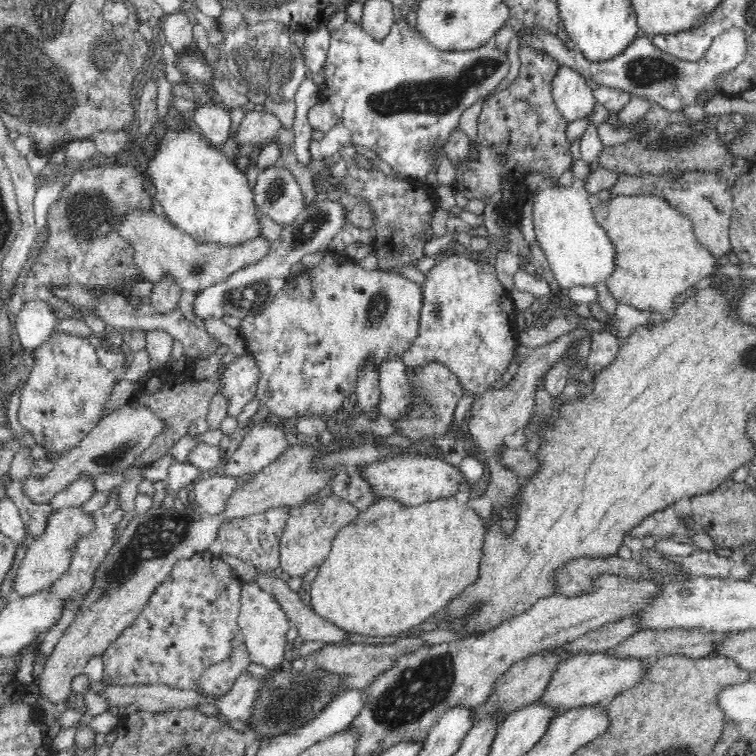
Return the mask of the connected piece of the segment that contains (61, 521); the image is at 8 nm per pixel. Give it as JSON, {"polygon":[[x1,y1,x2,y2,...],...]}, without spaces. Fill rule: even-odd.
{"polygon":[[81,507,54,509,48,518,44,532,31,540,24,560,21,560,20,566,18,566,18,574,14,576,13,597,36,594,59,580,60,576,70,568,74,544,78,540,90,536,90,532,94,532,94,523,93,514,84,512]]}

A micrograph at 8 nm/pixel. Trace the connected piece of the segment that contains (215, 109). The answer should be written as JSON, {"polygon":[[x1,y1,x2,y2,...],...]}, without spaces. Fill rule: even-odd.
{"polygon":[[216,104,202,105,188,117,192,125,211,144,225,150,230,131,230,107]]}

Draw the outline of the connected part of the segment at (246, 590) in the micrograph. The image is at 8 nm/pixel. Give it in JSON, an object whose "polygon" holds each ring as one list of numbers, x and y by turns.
{"polygon":[[242,582,241,584,241,611,238,617,240,631,244,635,243,644,249,651,250,662,264,665,267,670,280,668,287,663,289,655,286,654,286,633,292,625,285,610,280,603,257,583]]}

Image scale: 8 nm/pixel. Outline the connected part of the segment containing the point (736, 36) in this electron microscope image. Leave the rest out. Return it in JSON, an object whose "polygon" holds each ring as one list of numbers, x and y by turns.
{"polygon":[[540,26,528,29,528,34,520,40,524,46,543,50,552,58,555,58,561,66,577,70,580,75,589,80,594,86,604,85,612,89,624,89,630,91,632,96,643,96,653,106,653,102,670,110,677,111,693,105,704,104,708,100,701,100,701,94,712,91,714,94,722,92,717,88,718,74,726,74,737,67,745,56,745,35,740,29,726,30,712,41,705,56,698,62,680,60,674,55,662,52,652,42,650,36,640,33,630,41,621,53,604,59,603,61,590,61,586,59,580,49,569,47,558,38,557,34,551,34]]}

